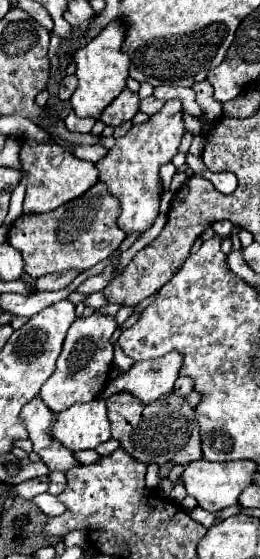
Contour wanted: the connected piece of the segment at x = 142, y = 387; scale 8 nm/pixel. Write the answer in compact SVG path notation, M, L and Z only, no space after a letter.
M170 352L160 360L134 362L128 372L120 374L114 380L108 380L108 384L96 394L96 398L110 398L112 394L128 390L146 404L154 402L162 394L172 392L180 368L182 368L180 352Z

